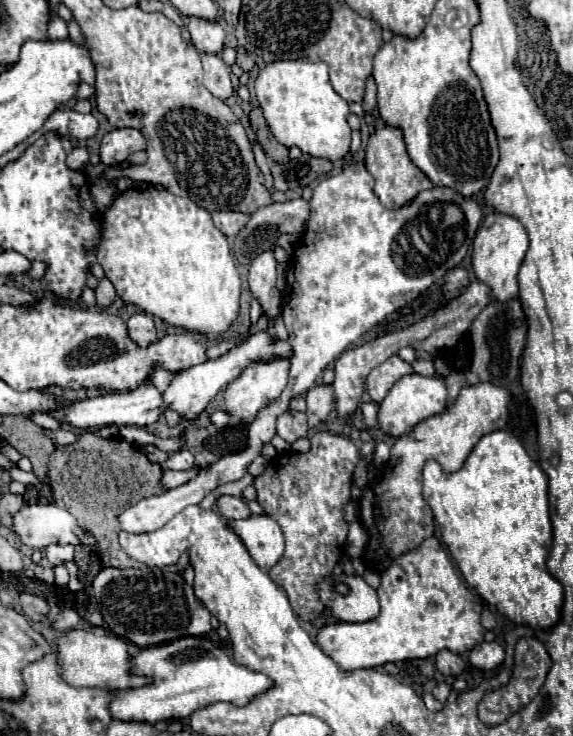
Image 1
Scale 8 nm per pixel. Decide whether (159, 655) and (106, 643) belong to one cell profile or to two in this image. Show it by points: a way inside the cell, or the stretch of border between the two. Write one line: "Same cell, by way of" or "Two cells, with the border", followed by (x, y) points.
Two cells, with the border (113, 692), (140, 688), (154, 682), (153, 677), (137, 674), (133, 670), (132, 655), (134, 652)

